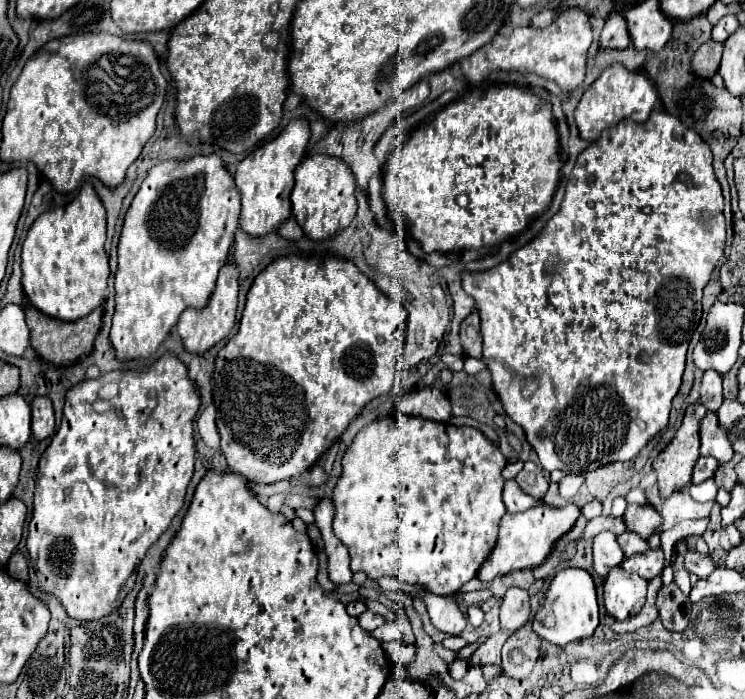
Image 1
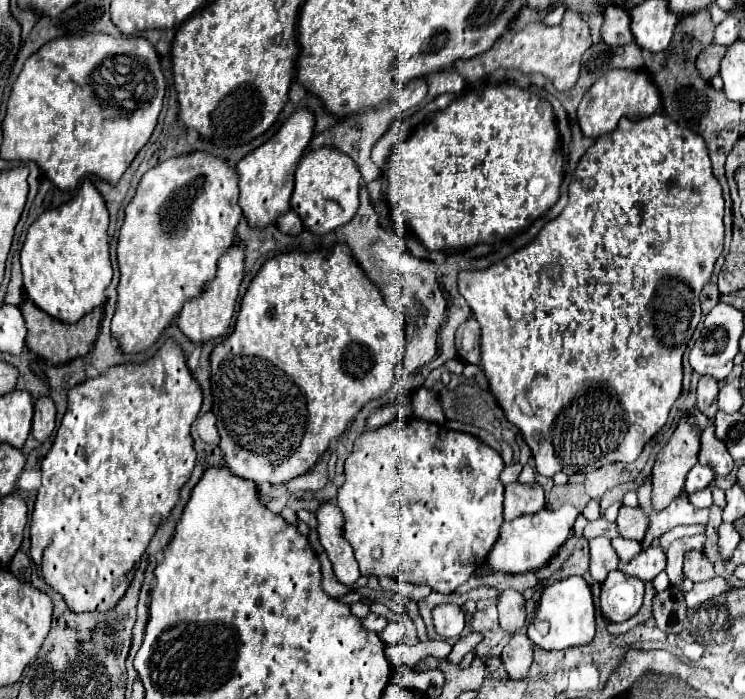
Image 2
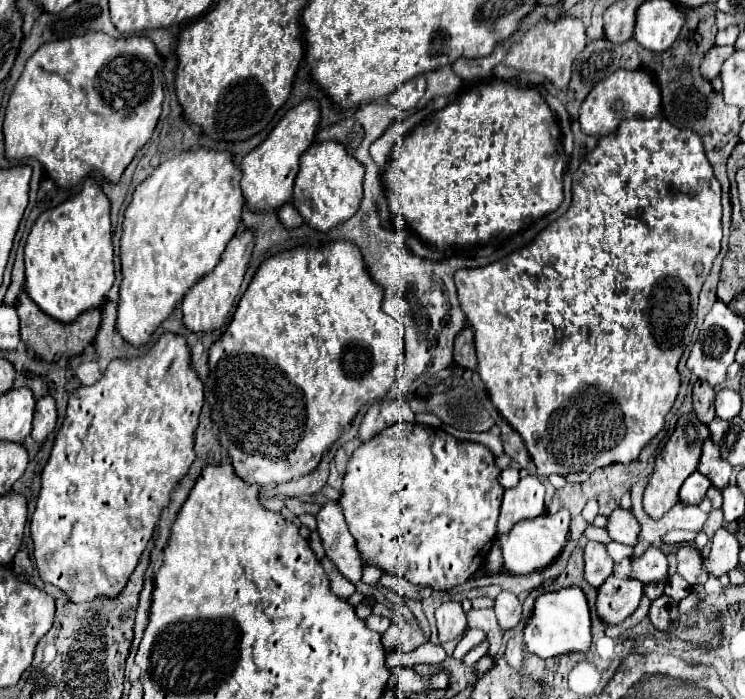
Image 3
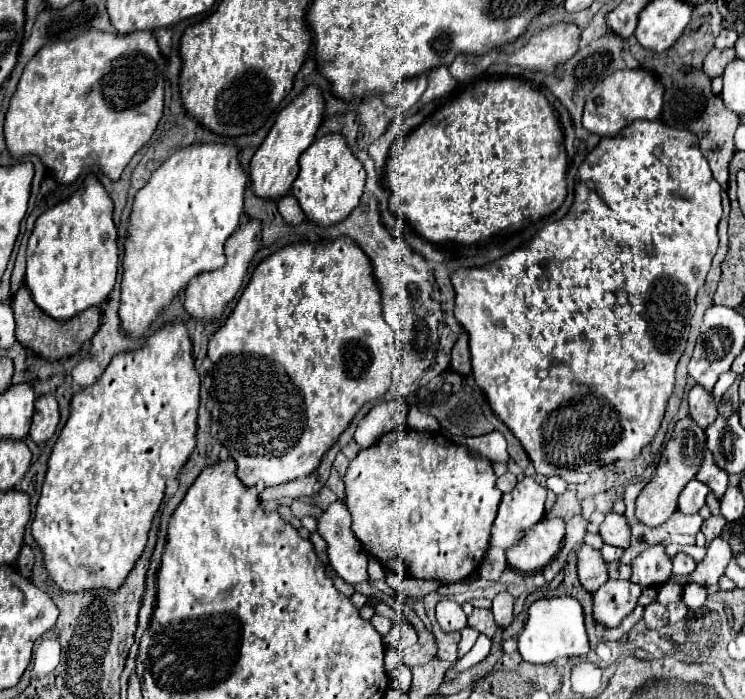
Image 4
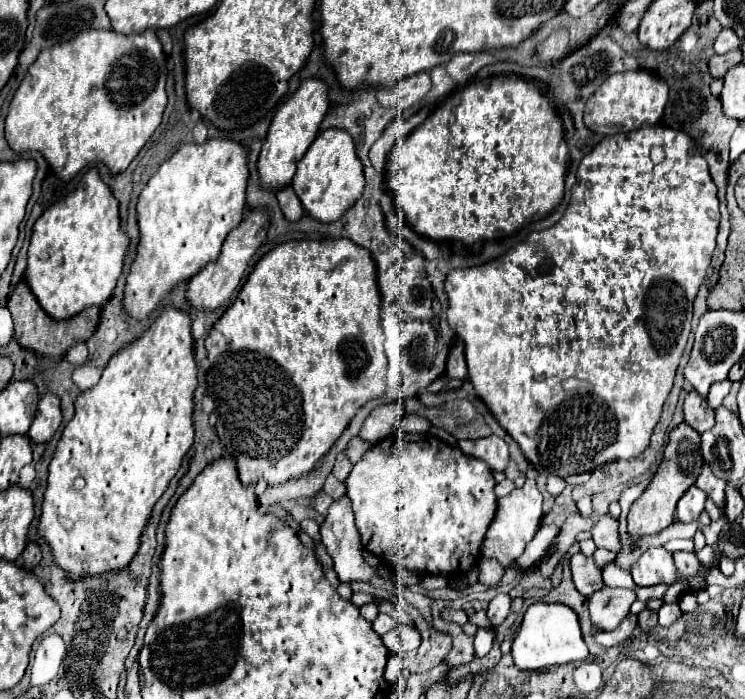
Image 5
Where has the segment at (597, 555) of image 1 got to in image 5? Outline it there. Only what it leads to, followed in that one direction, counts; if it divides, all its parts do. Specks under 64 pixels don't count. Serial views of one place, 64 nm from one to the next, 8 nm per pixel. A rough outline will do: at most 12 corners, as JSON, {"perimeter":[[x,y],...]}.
{"perimeter":[[582,552],[570,558],[576,590],[586,598],[604,586],[600,568]]}

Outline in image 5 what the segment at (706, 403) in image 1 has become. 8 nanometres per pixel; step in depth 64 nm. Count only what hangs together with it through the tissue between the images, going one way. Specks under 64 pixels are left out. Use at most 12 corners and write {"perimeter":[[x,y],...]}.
{"perimeter":[[694,390],[684,400],[684,422],[698,434],[714,426],[714,410]]}

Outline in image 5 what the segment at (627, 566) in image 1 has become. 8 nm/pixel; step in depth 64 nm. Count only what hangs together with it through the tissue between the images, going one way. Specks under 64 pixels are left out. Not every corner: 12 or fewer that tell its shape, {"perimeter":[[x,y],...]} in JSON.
{"perimeter":[[664,548],[646,550],[632,566],[638,586],[670,586],[678,570]]}

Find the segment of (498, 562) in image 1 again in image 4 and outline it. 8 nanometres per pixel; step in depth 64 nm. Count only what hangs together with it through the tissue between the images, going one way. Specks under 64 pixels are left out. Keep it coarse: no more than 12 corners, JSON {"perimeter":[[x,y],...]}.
{"perimeter":[[540,520],[508,564],[526,574],[542,570],[560,550],[564,522]]}

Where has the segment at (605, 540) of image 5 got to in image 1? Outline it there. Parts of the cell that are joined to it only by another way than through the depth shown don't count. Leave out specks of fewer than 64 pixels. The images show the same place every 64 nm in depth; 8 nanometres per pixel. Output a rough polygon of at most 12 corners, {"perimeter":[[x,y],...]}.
{"perimeter":[[630,504],[624,512],[626,530],[648,538],[660,524],[648,504]]}

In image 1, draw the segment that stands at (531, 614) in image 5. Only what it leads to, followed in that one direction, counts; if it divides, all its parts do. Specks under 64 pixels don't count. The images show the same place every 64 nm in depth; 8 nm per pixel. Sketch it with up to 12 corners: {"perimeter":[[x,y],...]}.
{"perimeter":[[560,570],[534,616],[544,642],[566,646],[598,626],[592,576]]}

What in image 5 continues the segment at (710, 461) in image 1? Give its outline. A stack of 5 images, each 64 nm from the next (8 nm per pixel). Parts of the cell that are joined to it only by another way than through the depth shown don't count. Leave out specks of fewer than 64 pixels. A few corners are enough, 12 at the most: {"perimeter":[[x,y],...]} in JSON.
{"perimeter":[[692,486],[678,502],[676,520],[694,522],[704,512],[704,492]]}

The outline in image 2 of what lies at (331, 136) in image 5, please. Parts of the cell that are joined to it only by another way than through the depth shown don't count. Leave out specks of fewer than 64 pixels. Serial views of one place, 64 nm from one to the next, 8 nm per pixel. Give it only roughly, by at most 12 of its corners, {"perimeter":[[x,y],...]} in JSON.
{"perimeter":[[322,146],[298,162],[290,206],[326,234],[354,218],[360,170]]}

